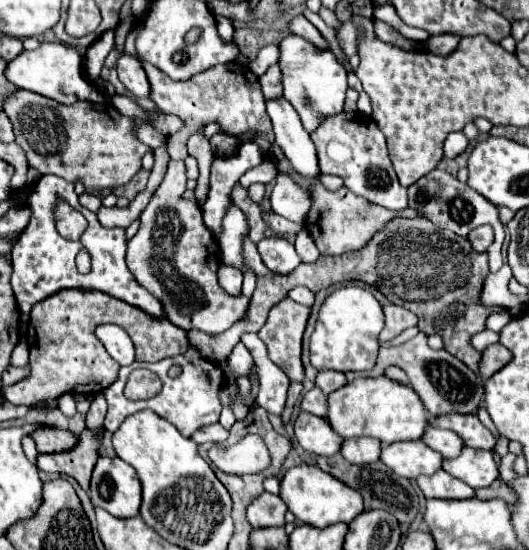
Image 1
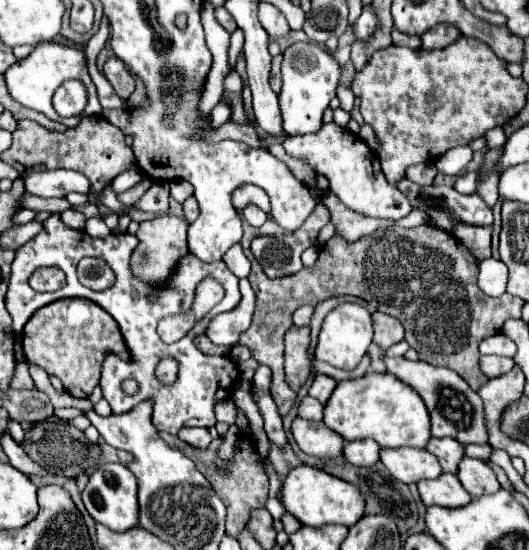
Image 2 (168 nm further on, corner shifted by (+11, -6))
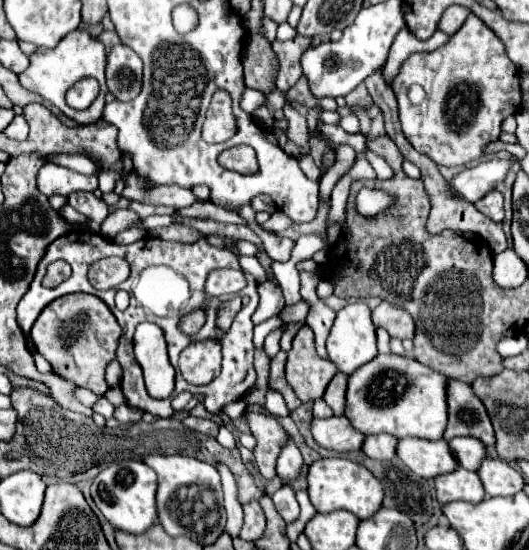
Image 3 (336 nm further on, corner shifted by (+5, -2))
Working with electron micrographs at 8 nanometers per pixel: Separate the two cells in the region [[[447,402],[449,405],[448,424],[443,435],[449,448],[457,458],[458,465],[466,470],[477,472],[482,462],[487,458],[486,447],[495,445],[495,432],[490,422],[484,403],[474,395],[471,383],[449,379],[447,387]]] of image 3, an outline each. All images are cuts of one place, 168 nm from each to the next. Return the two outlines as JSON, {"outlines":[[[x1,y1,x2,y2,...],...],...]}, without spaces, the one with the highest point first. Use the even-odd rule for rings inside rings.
{"outlines":[[[449,379,448,424,443,435,447,441,456,437,478,438,485,446,495,445,495,432,484,403,474,395,471,383]],[[456,437,448,441,449,448,457,458,458,465,477,472,487,458,486,447,481,440,473,437]]]}

